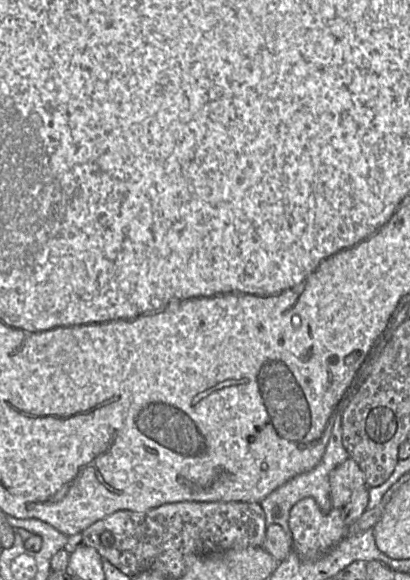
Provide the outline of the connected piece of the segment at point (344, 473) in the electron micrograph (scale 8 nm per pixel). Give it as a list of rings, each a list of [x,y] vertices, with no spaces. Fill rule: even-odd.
[[[351,457],[331,471],[329,483],[332,507],[340,509],[344,508],[356,491],[367,486],[364,473]]]

